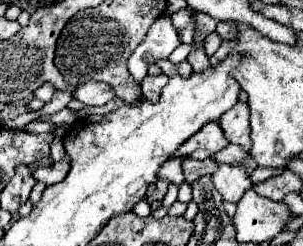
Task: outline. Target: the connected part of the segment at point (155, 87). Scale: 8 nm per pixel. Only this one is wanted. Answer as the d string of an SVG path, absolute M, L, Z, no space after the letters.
M145 77L141 81L141 91L145 99L159 99L161 97L161 87L167 83L167 77Z

